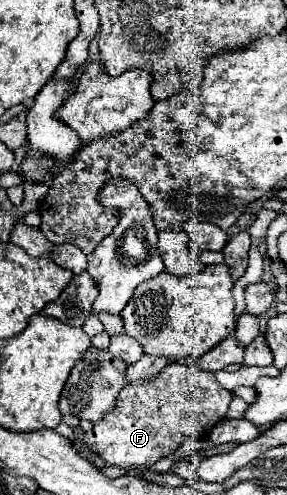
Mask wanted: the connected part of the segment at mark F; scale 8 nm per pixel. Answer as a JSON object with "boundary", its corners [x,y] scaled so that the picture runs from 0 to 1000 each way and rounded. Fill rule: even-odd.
{"boundary":[[[596,731],[533,768],[429,784],[401,824],[324,869],[296,873],[296,901],[338,913],[380,941],[526,945],[638,893],[721,885],[735,865],[784,844],[798,812],[805,792],[756,776],[742,752],[707,752],[679,735]]]}

